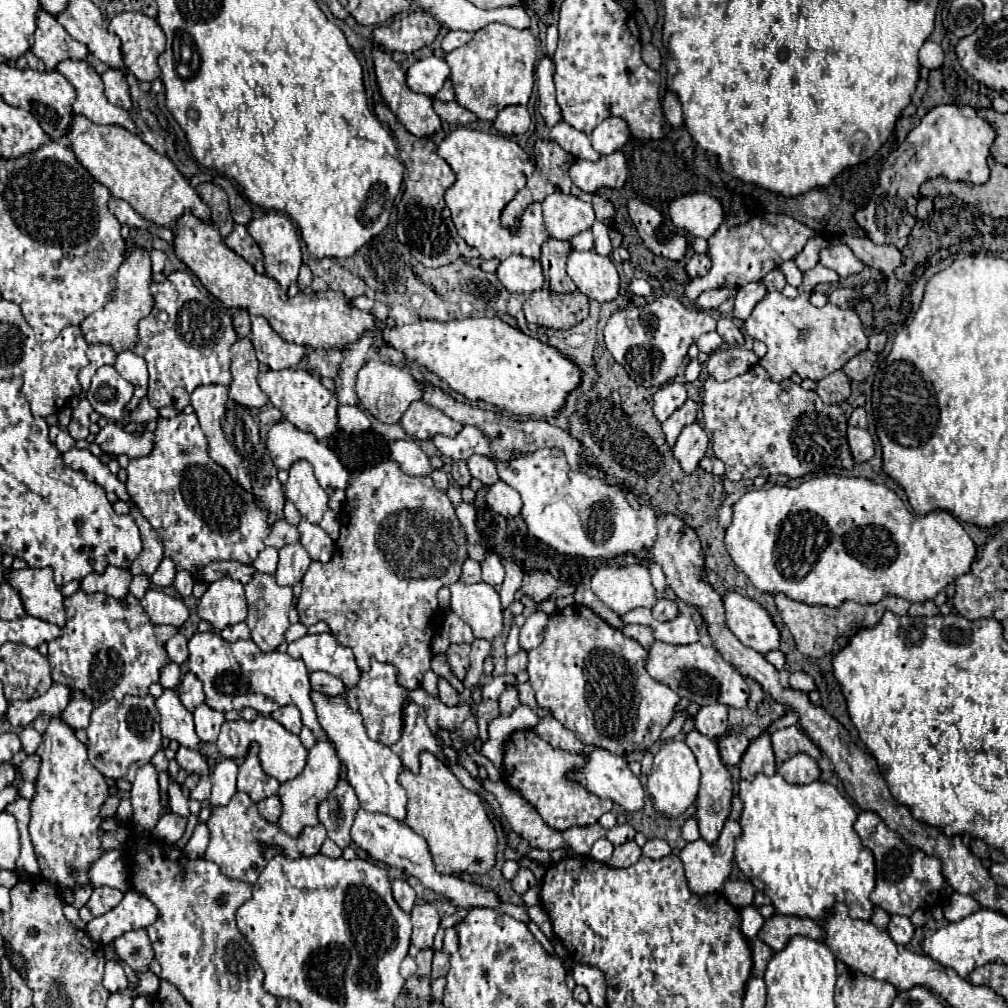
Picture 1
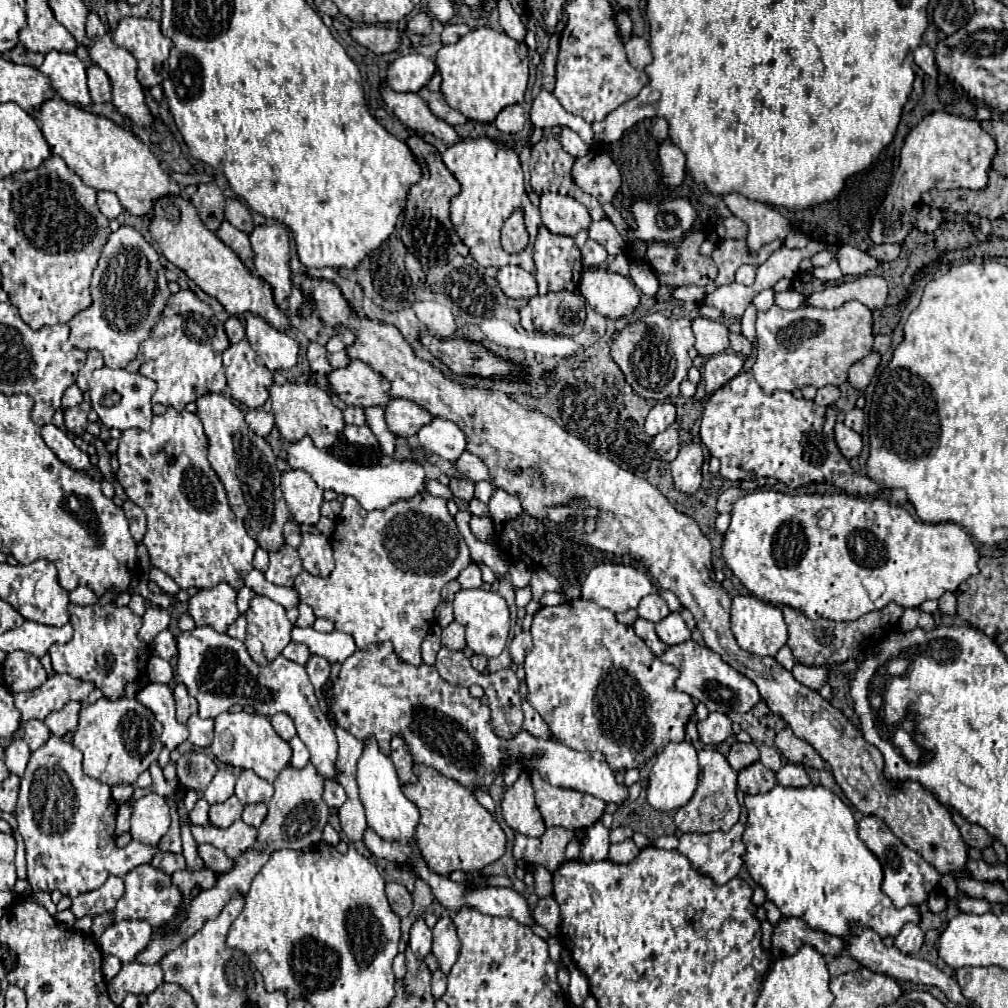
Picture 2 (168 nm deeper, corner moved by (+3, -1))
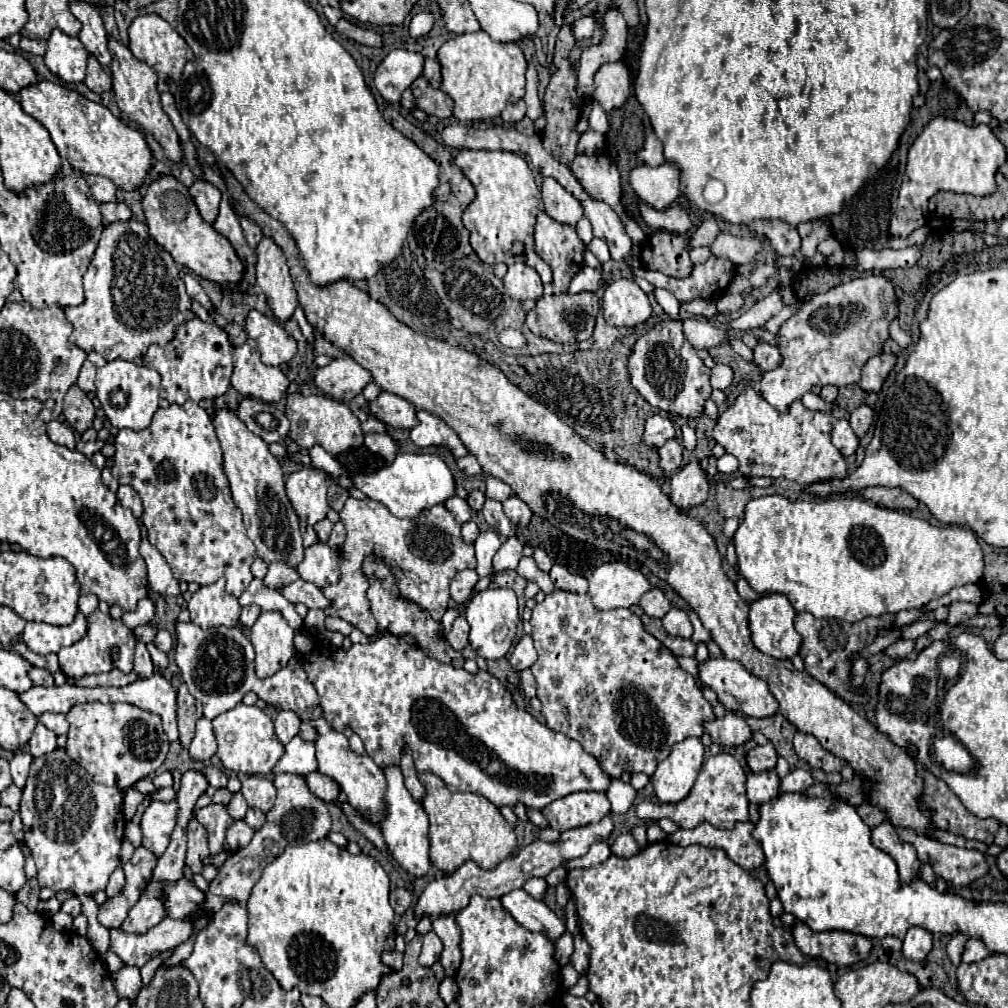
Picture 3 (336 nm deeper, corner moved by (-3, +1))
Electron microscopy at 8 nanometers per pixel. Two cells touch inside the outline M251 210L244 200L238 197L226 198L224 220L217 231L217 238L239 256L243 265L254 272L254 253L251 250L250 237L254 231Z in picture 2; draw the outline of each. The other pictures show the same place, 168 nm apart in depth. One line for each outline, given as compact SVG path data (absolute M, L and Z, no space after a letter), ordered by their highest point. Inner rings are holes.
M238 197L226 198L224 220L229 221L233 227L251 234L254 231L251 215L251 210L244 200Z
M223 220L221 226L217 231L214 231L217 238L225 243L227 247L232 249L234 253L239 256L243 265L254 272L254 253L251 250L250 237L248 233L233 227L229 221Z

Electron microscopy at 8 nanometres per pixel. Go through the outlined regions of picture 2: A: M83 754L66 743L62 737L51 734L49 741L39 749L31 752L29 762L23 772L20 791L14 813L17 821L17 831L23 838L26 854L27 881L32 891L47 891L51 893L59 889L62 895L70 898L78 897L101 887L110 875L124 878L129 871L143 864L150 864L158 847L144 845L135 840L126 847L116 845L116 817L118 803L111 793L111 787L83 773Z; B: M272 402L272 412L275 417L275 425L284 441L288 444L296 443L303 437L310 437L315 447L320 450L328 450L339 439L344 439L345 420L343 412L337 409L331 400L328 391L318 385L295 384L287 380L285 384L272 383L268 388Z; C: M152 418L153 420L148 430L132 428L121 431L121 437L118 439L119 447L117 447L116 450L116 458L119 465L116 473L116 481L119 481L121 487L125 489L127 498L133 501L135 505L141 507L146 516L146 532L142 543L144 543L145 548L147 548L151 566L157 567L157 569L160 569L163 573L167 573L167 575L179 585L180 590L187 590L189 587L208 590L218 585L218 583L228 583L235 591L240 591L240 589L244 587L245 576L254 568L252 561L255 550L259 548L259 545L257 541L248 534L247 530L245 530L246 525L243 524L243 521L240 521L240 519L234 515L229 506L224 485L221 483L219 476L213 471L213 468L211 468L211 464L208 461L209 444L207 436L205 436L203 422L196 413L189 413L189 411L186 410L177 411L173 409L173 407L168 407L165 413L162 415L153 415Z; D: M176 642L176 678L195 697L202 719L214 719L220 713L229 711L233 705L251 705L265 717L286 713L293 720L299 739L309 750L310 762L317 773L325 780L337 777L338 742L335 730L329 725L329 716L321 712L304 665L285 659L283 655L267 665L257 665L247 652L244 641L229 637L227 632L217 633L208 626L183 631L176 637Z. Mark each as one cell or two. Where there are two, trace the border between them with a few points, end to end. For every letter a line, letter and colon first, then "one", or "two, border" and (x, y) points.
A: one
B: one
C: one
D: one

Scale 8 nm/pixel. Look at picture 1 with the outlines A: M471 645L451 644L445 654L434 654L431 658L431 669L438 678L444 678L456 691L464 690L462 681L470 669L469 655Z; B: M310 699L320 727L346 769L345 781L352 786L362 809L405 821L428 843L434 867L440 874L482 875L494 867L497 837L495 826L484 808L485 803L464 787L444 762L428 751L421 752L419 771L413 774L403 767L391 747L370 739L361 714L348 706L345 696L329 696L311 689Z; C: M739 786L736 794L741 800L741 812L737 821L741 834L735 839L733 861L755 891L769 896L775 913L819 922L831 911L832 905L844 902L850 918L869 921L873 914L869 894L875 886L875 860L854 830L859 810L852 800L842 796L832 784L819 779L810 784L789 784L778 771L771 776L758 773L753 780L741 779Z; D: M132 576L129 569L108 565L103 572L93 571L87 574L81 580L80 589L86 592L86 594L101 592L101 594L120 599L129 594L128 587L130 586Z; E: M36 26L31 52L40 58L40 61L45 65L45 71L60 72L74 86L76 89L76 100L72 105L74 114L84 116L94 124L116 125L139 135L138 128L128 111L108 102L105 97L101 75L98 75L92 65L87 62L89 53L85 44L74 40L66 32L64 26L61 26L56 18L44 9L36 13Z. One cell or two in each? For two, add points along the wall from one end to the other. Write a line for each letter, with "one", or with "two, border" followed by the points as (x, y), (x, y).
A: two, border (445, 652), (453, 673), (461, 681)
B: two, border (403, 767), (398, 772), (397, 781), (406, 795), (405, 820)
C: one
D: one
E: two, border (86, 61), (65, 59), (55, 68), (56, 70)

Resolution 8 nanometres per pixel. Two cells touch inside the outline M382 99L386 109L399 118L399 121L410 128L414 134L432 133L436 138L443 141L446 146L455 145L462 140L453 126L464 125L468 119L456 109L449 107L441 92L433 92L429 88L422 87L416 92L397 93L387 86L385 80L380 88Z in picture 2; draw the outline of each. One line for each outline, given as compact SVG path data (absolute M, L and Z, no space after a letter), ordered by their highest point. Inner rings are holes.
M383 80L380 93L386 109L396 115L399 121L410 128L414 134L432 133L446 146L455 145L462 140L452 125L437 119L431 113L429 106L417 95L417 92L397 93Z
M422 87L421 90L416 92L427 103L431 113L437 119L441 119L441 121L445 121L445 123L449 123L452 126L464 125L468 121L459 111L449 107L441 92L433 92L426 87Z

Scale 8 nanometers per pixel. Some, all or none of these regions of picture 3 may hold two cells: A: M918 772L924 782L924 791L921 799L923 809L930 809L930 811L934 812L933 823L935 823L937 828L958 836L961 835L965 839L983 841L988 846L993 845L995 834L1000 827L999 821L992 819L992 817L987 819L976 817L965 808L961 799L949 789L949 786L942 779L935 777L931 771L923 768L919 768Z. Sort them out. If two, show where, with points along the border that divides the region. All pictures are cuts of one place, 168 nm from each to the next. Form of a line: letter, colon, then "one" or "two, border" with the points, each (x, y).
A: one

